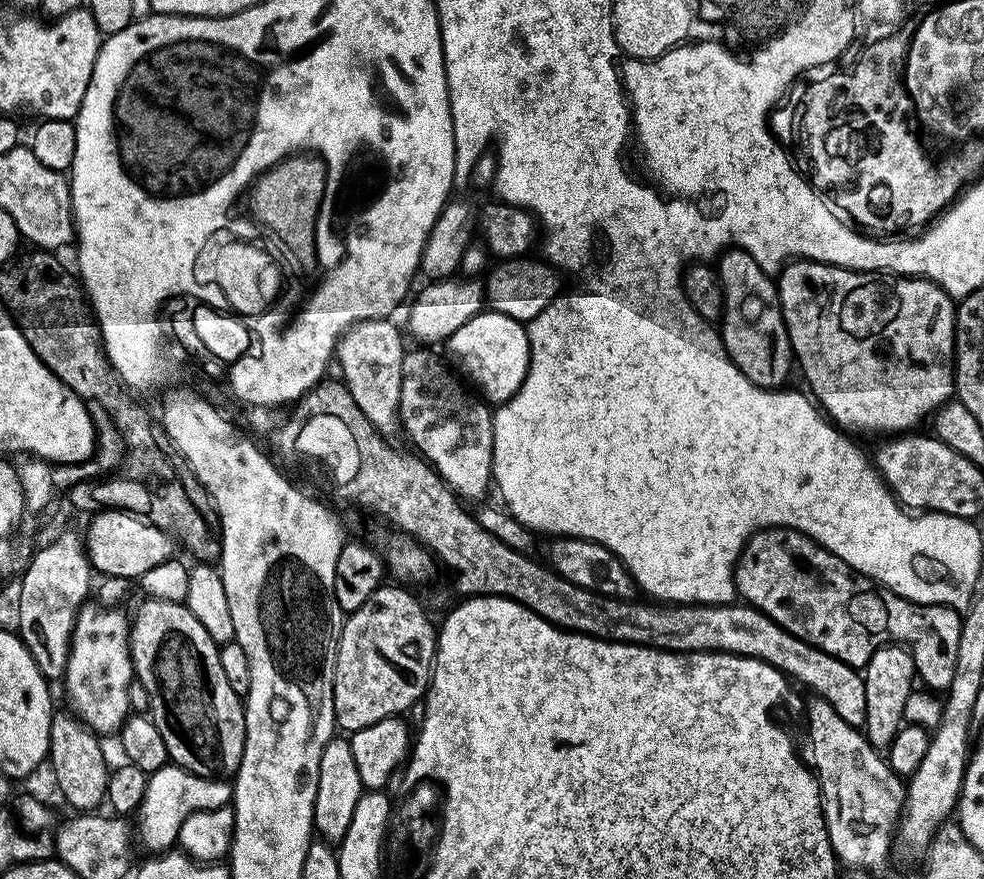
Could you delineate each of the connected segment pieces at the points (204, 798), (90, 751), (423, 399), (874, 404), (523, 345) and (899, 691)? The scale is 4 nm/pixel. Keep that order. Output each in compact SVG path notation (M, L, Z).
M171 762L151 773L148 777L148 785L146 786L146 794L142 798L138 809L138 817L140 816L140 832L138 828L138 840L145 844L152 854L160 854L165 850L171 849L177 841L180 834L182 822L192 812L214 811L215 808L225 807L231 801L233 785L225 782L220 778L209 778L207 776L195 776L192 772L188 772L181 768L179 764Z
M71 710L53 711L50 726L50 746L48 760L52 764L52 772L56 775L56 784L64 795L66 803L72 810L88 814L99 804L105 803L108 795L108 773L110 764L104 761L104 752L100 749L101 737L88 725L81 722L80 717Z
M409 351L402 362L401 398L399 419L402 428L412 435L418 447L424 448L423 459L436 469L437 476L452 489L457 497L468 500L480 500L490 492L490 477L494 469L494 433L492 431L493 413L488 412L489 405L479 395L471 396L454 377L448 368L435 356L435 351Z
M803 258L797 259L795 262L785 263L779 276L778 295L780 298L780 311L784 313L784 325L788 328L788 338L792 342L792 351L795 359L798 361L798 368L804 371L804 376L808 379L809 386L812 387L813 393L811 392L811 395L818 401L819 407L841 429L853 428L856 432L892 432L888 434L904 434L909 430L915 429L912 427L927 412L929 414L935 413L953 395L956 308L954 307L953 297L949 296L940 285L923 278L892 278L889 279L892 281L888 285L884 285L882 281L875 280L877 278L875 275L857 272L851 268L838 268L830 264L821 264Z
M484 310L461 326L454 343L457 344L457 354L464 359L465 370L476 379L477 386L481 388L479 391L489 401L511 400L512 395L524 384L529 350L528 333L521 321L503 316L495 310Z
M904 646L897 647L877 647L862 669L864 693L866 694L862 731L872 743L872 747L877 750L887 750L900 733L906 710L906 698L910 698L910 694L914 691L912 679L914 682L918 676L917 661L909 649Z

